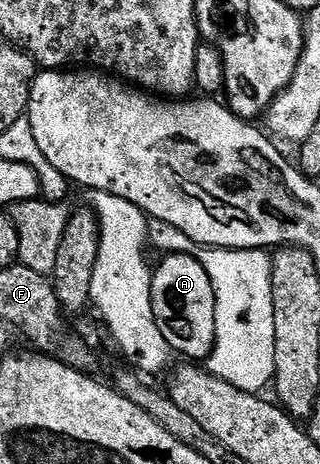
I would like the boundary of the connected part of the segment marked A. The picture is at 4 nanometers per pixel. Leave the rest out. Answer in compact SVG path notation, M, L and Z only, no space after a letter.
M166 254L158 265L157 272L151 275L153 284L151 285L151 301L153 302L153 312L155 321L159 325L159 333L167 341L170 352L186 355L189 361L208 360L209 354L214 349L217 342L217 330L215 329L215 291L212 289L211 279L203 265L197 260L196 255L187 254Z

